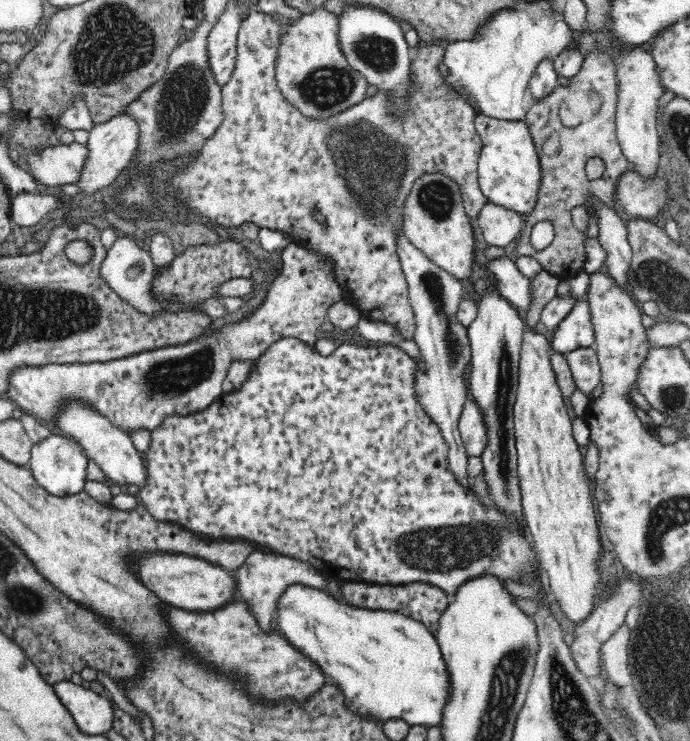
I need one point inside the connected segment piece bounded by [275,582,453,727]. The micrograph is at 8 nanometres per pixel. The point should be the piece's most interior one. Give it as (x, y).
(390, 666)

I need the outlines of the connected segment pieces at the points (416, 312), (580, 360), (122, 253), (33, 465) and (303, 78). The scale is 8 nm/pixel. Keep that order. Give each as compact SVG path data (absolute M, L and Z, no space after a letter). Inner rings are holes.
M405 235L399 236L399 257L405 274L408 302L412 307L413 340L416 356L412 356L412 397L429 421L436 424L449 446L449 463L467 486L468 453L460 432L460 418L471 389L469 386L472 349L467 326L458 318L464 300L462 282L436 266L424 253L410 245Z
M595 347L576 348L566 355L577 388L586 394L591 393L600 382L600 365Z
M130 237L117 238L115 243L109 248L107 257L102 261L102 274L106 283L116 291L122 298L127 298L138 310L143 312L154 312L160 305L150 299L152 272L155 264L153 258L142 249L136 241Z
M50 435L33 443L27 468L34 482L49 496L67 497L84 490L88 457L76 440L65 436Z
M320 9L309 15L304 14L296 22L287 22L287 24L287 33L279 50L276 72L280 90L283 90L285 97L296 108L308 116L326 118L328 114L336 114L368 98L368 88L372 84L367 76L352 66L349 58L344 54L340 40L340 21L335 14Z

